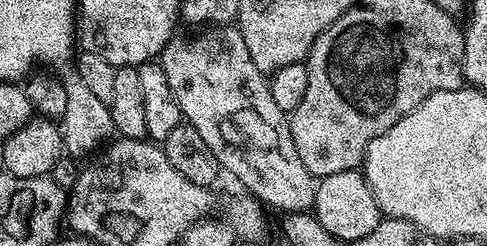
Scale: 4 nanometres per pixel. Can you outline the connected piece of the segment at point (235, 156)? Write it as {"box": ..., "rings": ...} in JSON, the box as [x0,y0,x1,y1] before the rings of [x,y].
{"box":[158,25,315,214],"rings":[[[214,25],[201,31],[204,32],[188,39],[180,40],[180,37],[174,37],[167,43],[158,57],[158,62],[166,75],[166,81],[169,82],[171,92],[174,93],[175,100],[178,101],[181,116],[185,119],[185,122],[191,124],[201,134],[202,141],[209,146],[210,151],[214,153],[214,157],[218,158],[221,170],[227,174],[229,172],[240,184],[244,185],[244,189],[253,198],[258,199],[267,208],[272,209],[274,207],[280,210],[280,213],[301,214],[311,210],[315,195],[315,178],[302,164],[298,151],[294,149],[291,122],[287,114],[280,110],[278,105],[274,104],[274,99],[270,95],[267,76],[251,60],[250,53],[247,52],[246,41],[243,40],[239,28],[234,25]]]}

